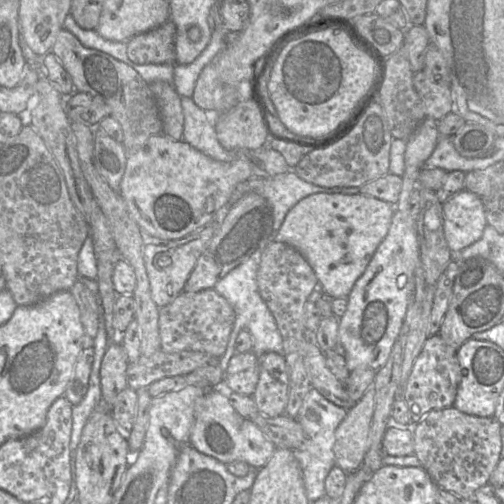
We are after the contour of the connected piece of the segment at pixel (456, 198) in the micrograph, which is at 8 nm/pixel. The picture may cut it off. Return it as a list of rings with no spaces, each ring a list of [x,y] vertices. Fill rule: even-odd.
[[[463,189],[442,203],[444,236],[452,252],[460,252],[478,241],[487,226],[480,198]]]

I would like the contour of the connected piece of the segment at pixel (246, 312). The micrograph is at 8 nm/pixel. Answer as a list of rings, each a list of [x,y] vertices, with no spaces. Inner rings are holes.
[[[257,249],[249,258],[221,278],[213,287],[218,294],[229,302],[235,312],[235,321],[226,350],[223,356],[217,360],[217,363],[224,371],[230,358],[236,353],[235,342],[241,329],[247,329],[250,332],[253,341],[252,352],[256,356],[260,357],[267,352],[276,352],[283,355],[283,340],[276,320],[260,296],[257,286],[257,271],[262,251],[263,249]]]

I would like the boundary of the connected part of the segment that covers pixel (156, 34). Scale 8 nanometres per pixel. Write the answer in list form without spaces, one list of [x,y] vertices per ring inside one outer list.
[[[172,20],[148,32],[131,37],[127,56],[135,64],[176,63],[175,37],[177,28]]]

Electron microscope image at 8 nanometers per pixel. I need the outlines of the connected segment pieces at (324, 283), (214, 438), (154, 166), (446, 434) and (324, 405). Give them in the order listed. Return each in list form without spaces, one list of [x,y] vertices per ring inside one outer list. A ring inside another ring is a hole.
[[[311,194],[289,210],[274,240],[294,247],[304,256],[324,295],[347,298],[387,235],[394,212],[395,204],[364,194]]]
[[[224,389],[208,390],[194,405],[194,424],[190,444],[196,450],[224,464],[244,461],[258,470],[266,465],[276,449],[263,432],[248,418],[242,417],[230,404]]]
[[[160,133],[151,136],[136,151],[128,153],[119,193],[147,240],[167,242],[181,239],[211,223],[216,212],[228,202],[237,184],[251,177],[252,170],[246,157],[235,156],[229,162],[218,161],[195,149],[183,139],[173,140]]]
[[[454,406],[431,410],[413,425],[414,455],[420,466],[441,489],[461,499],[469,498],[478,488],[489,483],[490,476],[501,459],[502,424],[494,417],[478,417],[463,413]]]
[[[312,388],[305,395],[297,416],[295,417],[302,426],[306,437],[300,447],[293,449],[293,454],[300,464],[306,496],[311,503],[326,496],[324,487],[325,478],[329,471],[336,466],[333,452],[335,442],[334,433],[338,425],[346,417],[347,411],[347,409],[330,402],[316,389]],[[308,410],[313,410],[316,413],[315,421],[311,421],[306,417]]]

